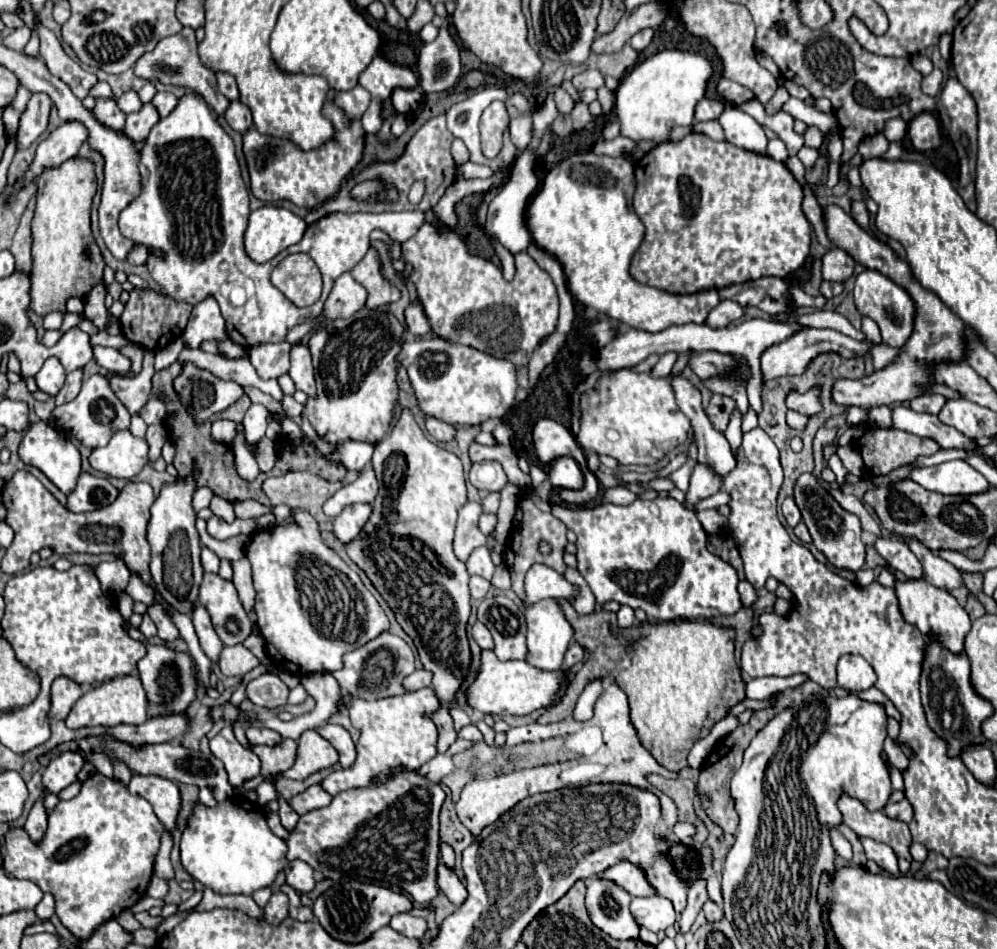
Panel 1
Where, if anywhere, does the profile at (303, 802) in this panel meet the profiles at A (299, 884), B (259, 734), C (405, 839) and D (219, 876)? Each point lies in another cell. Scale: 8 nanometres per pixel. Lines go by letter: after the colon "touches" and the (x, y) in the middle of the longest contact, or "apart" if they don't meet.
A: apart
B: apart
C: touches (318, 808)
D: apart

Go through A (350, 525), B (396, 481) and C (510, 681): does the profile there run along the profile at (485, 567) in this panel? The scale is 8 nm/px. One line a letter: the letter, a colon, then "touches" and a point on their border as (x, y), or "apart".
A: apart
B: touches (466, 569)
C: apart

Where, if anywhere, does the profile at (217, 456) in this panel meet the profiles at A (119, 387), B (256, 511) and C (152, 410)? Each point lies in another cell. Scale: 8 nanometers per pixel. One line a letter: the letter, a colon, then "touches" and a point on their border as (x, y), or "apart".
A: touches (150, 385)
B: touches (255, 501)
C: touches (164, 406)

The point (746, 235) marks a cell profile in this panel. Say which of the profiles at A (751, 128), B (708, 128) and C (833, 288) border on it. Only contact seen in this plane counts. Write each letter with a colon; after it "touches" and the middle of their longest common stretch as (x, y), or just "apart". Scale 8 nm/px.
A: touches (743, 148)
B: touches (709, 136)
C: apart

